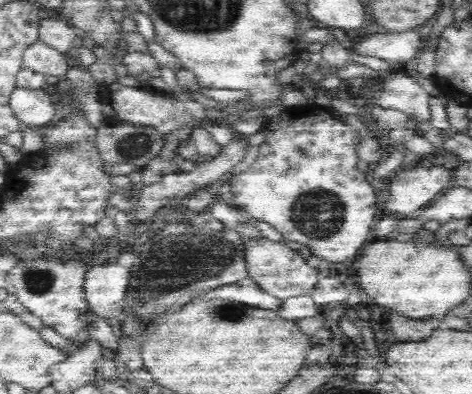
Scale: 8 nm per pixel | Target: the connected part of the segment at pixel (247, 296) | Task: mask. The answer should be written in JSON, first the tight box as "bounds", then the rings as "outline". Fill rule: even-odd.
{"bounds":[201,278,283,312],"outline":[[[245,278],[233,286],[225,286],[225,288],[217,288],[213,292],[209,292],[207,296],[201,298],[221,298],[221,300],[235,300],[235,302],[245,302],[253,308],[263,308],[263,310],[273,310],[279,312],[283,302],[271,294],[267,294],[265,290],[261,290],[253,280]]]}

